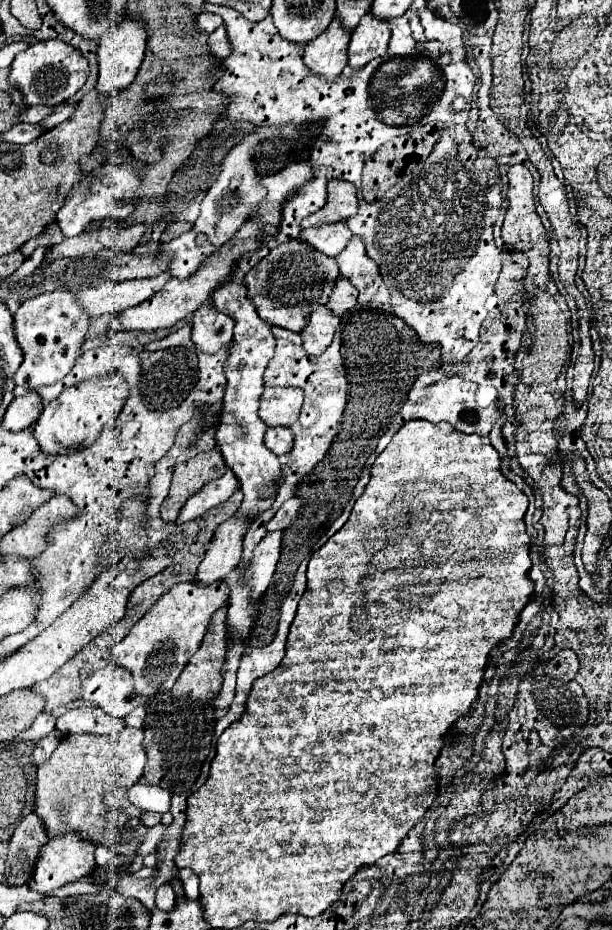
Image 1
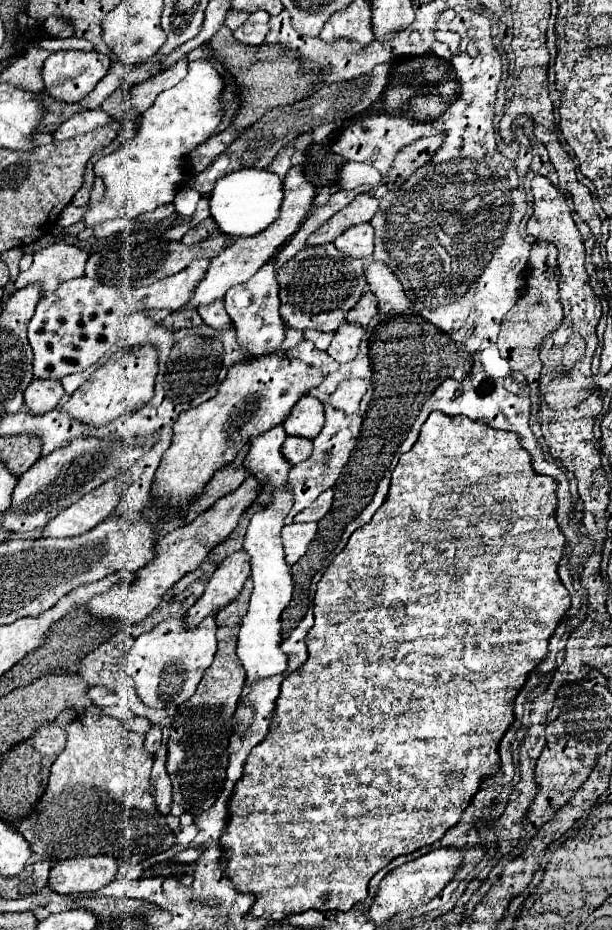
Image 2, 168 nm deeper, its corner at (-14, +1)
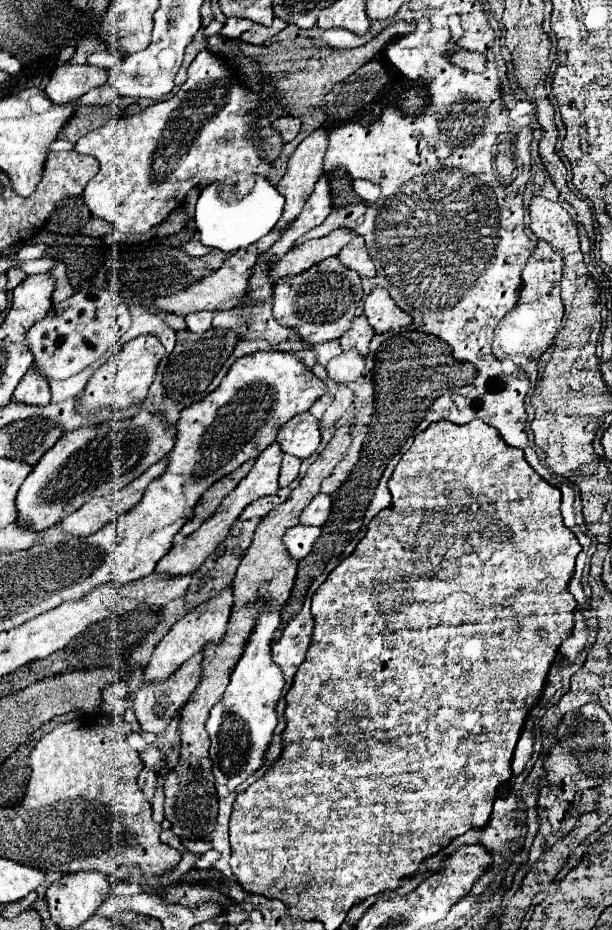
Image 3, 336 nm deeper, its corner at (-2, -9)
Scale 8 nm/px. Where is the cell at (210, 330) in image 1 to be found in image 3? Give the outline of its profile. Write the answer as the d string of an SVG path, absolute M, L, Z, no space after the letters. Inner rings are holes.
M205 310L205 312L195 312L195 314L187 314L187 316L185 316L187 328L189 328L191 332L197 332L197 334L209 330L209 328L211 328L211 320L213 320L213 312L207 312L207 310Z

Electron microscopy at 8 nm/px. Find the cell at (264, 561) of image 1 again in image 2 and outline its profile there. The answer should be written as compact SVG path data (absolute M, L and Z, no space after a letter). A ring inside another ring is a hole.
M289 524L283 526L281 530L281 540L283 540L283 550L285 550L285 560L287 566L293 566L309 548L311 540L317 534L317 524Z

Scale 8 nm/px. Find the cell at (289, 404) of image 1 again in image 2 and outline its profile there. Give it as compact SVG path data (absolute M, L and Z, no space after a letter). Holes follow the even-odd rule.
M305 394L289 412L289 418L283 422L283 426L289 436L303 436L313 440L321 432L323 422L323 402Z

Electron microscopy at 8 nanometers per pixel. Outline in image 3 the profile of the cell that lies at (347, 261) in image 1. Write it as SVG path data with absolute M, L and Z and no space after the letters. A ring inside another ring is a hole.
M375 288L367 296L363 314L367 316L369 324L375 328L377 334L383 334L395 328L407 328L413 324L413 318L407 312L403 312L389 296L389 292L383 288Z

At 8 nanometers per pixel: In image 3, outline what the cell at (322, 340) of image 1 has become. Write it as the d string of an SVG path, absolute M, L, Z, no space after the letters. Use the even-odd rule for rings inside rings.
M343 352L341 356L333 358L327 366L329 378L335 380L337 384L349 384L355 382L359 376L363 376L365 370L365 360L357 352Z

